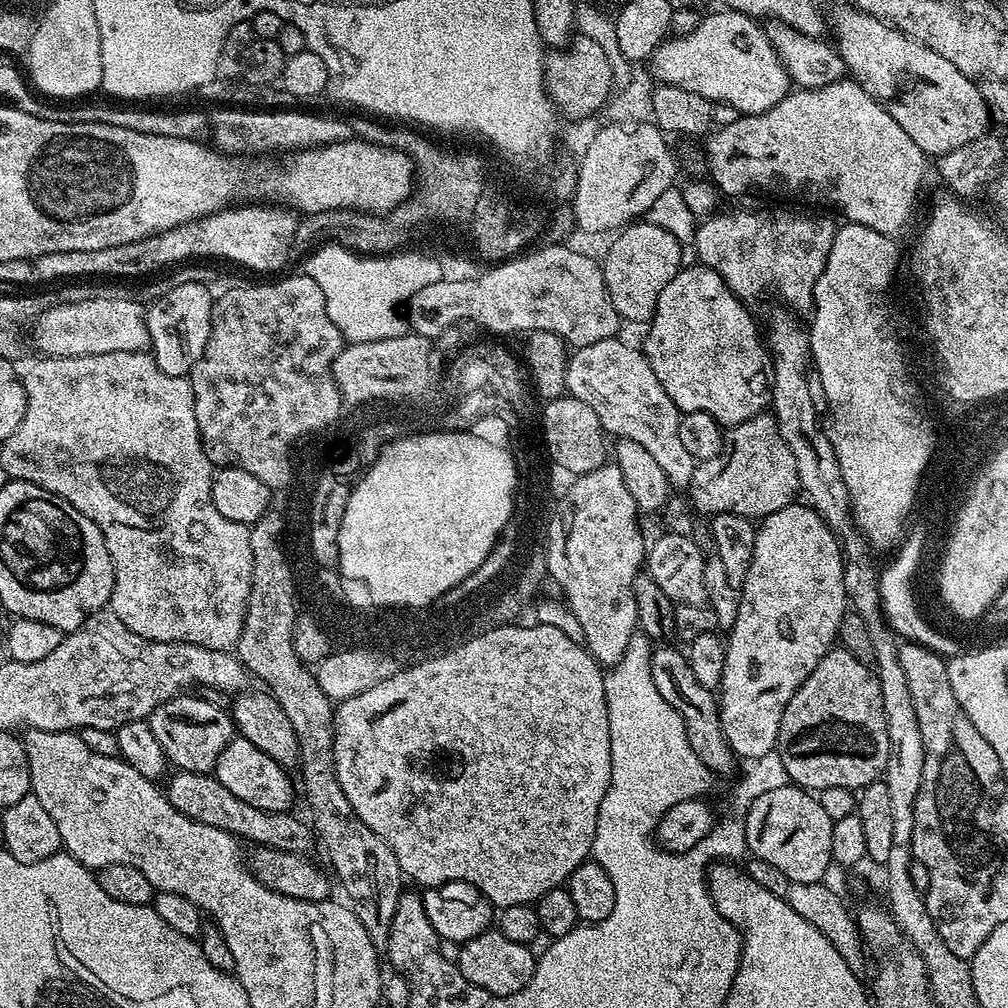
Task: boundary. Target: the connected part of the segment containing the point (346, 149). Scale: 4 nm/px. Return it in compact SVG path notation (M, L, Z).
M359 138L296 150L283 160L284 164L272 172L272 188L285 205L300 214L333 212L339 208L385 214L398 207L414 189L413 164L405 152Z

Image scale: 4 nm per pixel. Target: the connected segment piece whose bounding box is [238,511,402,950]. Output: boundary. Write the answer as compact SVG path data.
M269 511L250 528L250 540L255 549L252 561L255 571L254 586L252 607L246 606L244 623L247 627L238 656L245 669L255 679L257 676L264 683L261 685L280 703L282 710L286 710L286 718L290 718L294 734L298 734L298 773L300 772L300 778L304 782L308 808L312 811L310 824L314 829L315 839L318 844L320 840L324 847L324 852L332 863L331 875L338 888L348 895L347 903L358 922L366 926L370 942L374 942L377 949L384 950L388 947L390 922L394 922L394 910L398 910L402 895L402 873L398 858L394 858L394 850L390 850L390 846L386 846L386 842L382 842L382 838L378 838L378 834L374 834L374 830L370 830L370 826L366 826L366 822L362 822L362 818L354 814L354 806L350 806L346 794L342 794L342 782L338 782L334 758L334 704L318 686L313 669L304 664L294 650L294 638L291 637L292 592L289 591L289 576L285 571L284 559L277 547L279 529L280 524L272 519Z

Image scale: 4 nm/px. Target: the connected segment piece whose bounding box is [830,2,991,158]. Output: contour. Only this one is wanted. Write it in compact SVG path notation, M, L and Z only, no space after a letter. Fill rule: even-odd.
M848 2L833 10L832 20L830 16L830 36L851 79L860 84L864 92L883 104L890 116L898 122L898 126L910 134L914 146L918 146L925 157L942 157L950 150L958 150L958 146L966 146L966 142L974 142L989 131L991 112L979 85L971 77L962 74L948 58L943 58L884 20L861 12Z

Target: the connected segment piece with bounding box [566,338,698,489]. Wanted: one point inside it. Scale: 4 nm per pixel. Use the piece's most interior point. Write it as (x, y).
(616, 380)

